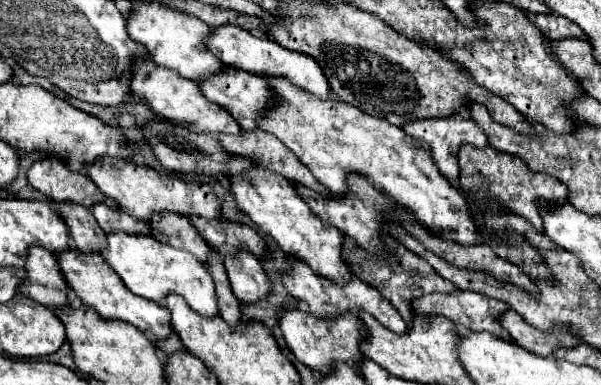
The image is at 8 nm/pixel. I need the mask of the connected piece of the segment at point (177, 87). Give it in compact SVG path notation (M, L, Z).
M135 58L133 64L133 76L131 76L131 94L135 98L143 98L151 110L163 118L167 118L173 124L185 126L191 132L211 132L211 134L221 134L221 132L229 132L229 134L239 134L241 128L239 124L231 118L231 114L227 110L223 110L221 106L217 106L215 102L209 102L197 82L191 82L187 78L181 78L179 74L175 74L175 70L169 70L165 66L155 64L151 58L141 60Z

